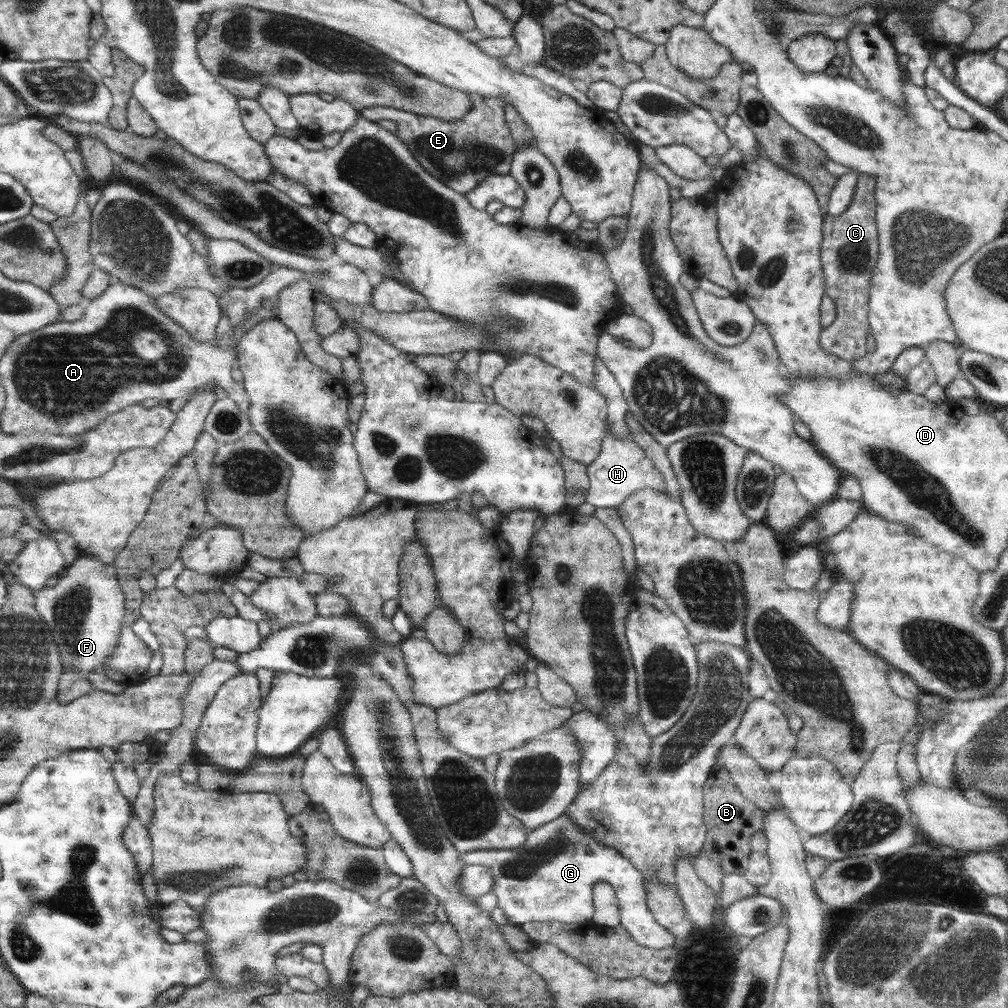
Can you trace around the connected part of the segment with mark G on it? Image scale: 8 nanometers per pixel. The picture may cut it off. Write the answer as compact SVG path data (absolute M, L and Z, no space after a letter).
M562 815L526 835L526 842L515 849L486 849L465 852L461 855L462 861L470 866L479 865L492 870L496 889L497 906L504 913L505 918L517 924L528 922L564 922L566 924L583 923L593 918L593 886L597 882L607 882L614 889L621 925L628 934L646 948L670 948L677 946L677 940L666 928L654 918L646 902L647 890L645 878L632 864L617 850L602 844L598 839L583 833L579 826L568 816Z

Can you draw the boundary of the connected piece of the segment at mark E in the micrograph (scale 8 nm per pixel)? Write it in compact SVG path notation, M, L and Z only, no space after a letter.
M476 94L469 99L471 109L460 120L442 120L380 106L363 109L359 114L372 121L394 120L398 138L406 144L415 161L442 184L466 195L489 176L508 175L516 147L504 114L507 102L500 97Z

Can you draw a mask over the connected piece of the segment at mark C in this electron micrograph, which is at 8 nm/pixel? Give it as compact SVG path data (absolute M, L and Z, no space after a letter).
M860 174L852 202L838 216L823 215L823 239L820 258L824 274L825 294L834 301L836 320L820 334L820 344L844 360L862 358L867 352L867 338L871 335L868 324L869 291L872 269L878 261L879 242L875 221L875 176Z

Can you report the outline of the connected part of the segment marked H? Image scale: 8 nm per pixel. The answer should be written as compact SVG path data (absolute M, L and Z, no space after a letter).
M608 418L608 434L601 442L601 453L593 463L587 466L587 474L590 487L586 500L597 509L613 510L627 499L627 496L639 490L639 488L651 488L657 492L666 493L666 487L660 474L651 463L651 460L644 454L639 444L636 444L630 437L617 437L610 432Z

